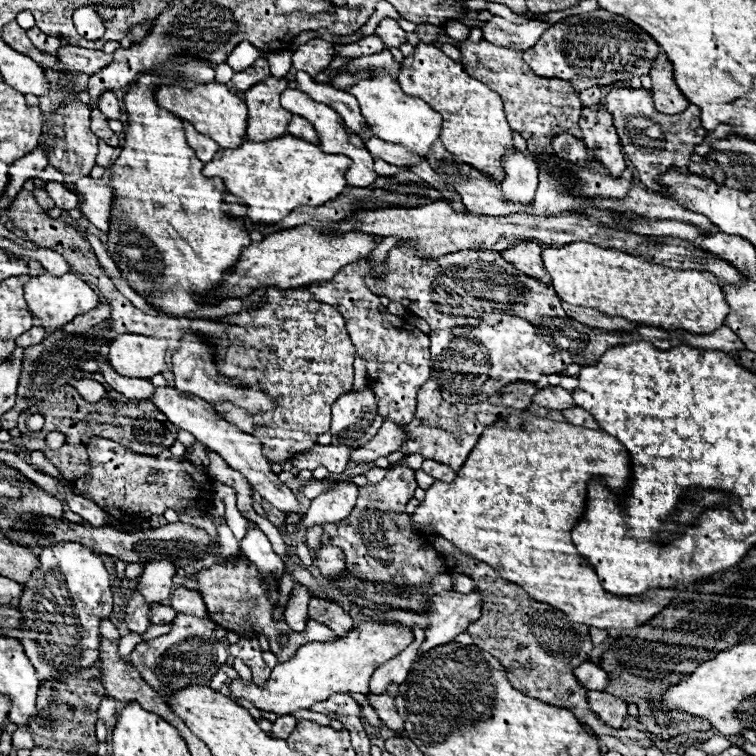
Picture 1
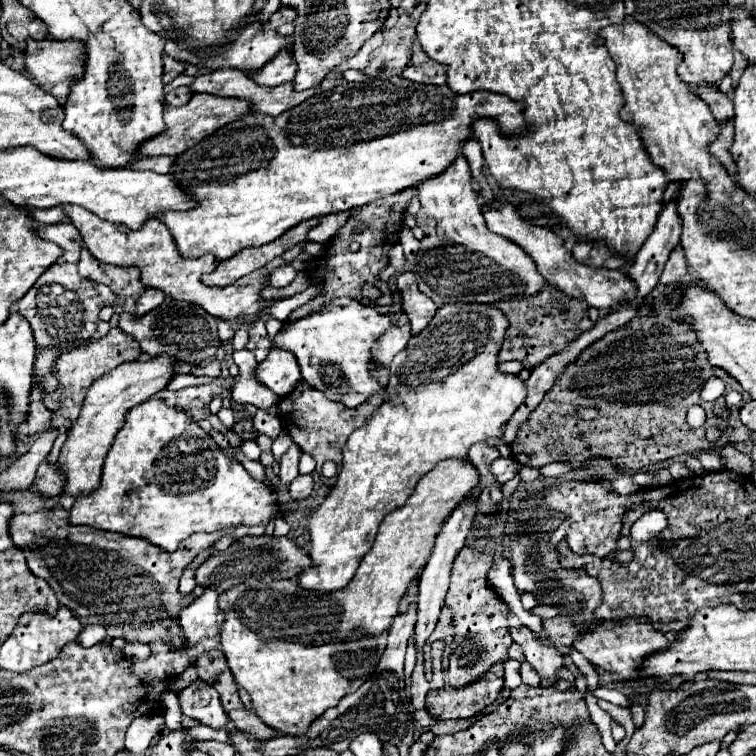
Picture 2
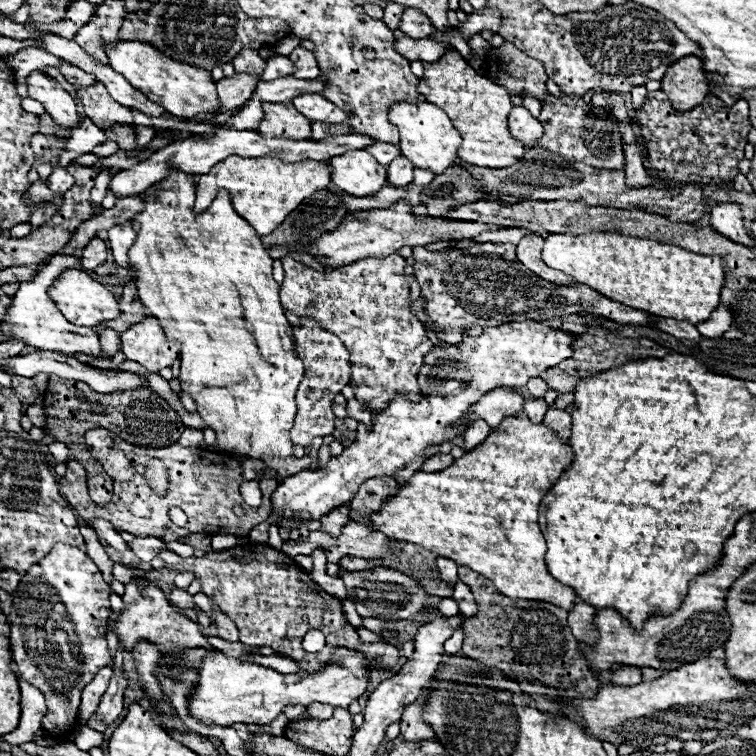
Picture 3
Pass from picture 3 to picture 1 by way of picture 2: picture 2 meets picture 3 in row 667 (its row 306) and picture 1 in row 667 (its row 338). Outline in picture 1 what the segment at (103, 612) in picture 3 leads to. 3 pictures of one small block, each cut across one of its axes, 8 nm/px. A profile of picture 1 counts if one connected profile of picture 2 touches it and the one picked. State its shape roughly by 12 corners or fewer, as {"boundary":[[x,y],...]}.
{"boundary":[[78,542],[46,546],[20,598],[38,680],[98,660],[110,574]]}

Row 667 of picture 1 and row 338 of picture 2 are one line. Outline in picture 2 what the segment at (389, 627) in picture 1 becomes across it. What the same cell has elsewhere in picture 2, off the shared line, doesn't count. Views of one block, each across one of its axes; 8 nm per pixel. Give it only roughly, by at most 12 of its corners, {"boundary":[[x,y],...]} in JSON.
{"boundary":[[336,298],[278,332],[302,378],[356,408],[392,318]]}

